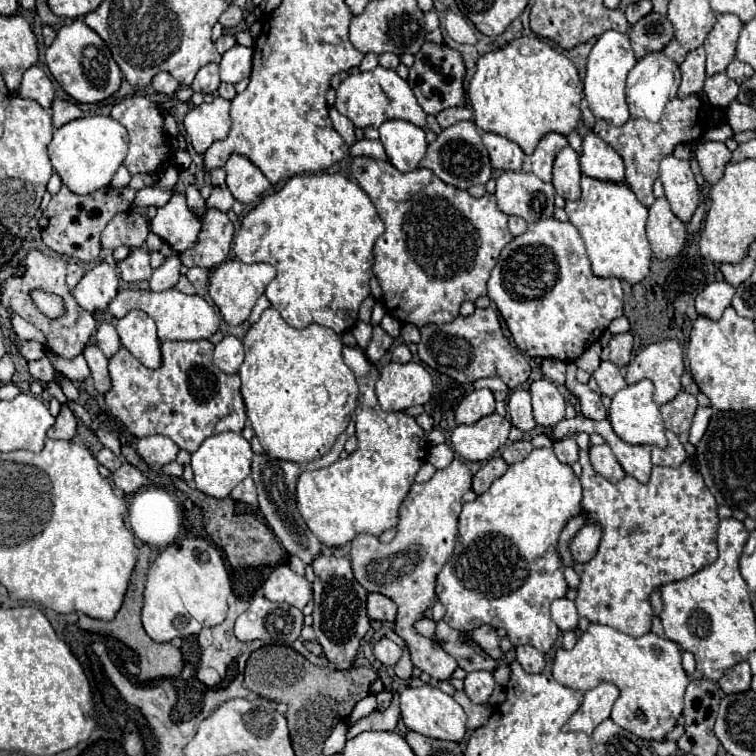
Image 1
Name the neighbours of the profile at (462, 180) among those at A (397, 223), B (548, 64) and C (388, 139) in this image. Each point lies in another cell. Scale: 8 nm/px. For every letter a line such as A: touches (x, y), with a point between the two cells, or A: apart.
A: touches (441, 179)
B: touches (476, 126)
C: touches (423, 157)

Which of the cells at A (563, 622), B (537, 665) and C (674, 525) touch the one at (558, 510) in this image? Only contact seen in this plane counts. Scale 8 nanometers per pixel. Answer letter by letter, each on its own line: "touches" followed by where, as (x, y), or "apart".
A: touches (551, 615)
B: touches (534, 647)
C: touches (568, 520)

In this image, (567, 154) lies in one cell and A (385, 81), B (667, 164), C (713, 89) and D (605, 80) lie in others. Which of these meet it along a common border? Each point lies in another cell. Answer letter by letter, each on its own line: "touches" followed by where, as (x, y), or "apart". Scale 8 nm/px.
A: apart
B: apart
C: apart
D: apart

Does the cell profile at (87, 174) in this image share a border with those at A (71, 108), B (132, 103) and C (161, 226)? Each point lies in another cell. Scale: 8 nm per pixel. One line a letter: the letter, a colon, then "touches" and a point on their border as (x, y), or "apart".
A: touches (69, 121)
B: touches (126, 133)
C: apart

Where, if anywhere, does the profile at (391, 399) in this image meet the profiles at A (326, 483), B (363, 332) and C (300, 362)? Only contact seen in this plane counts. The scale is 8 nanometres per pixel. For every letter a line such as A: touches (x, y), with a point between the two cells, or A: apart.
A: touches (377, 397)
B: apart
C: apart

